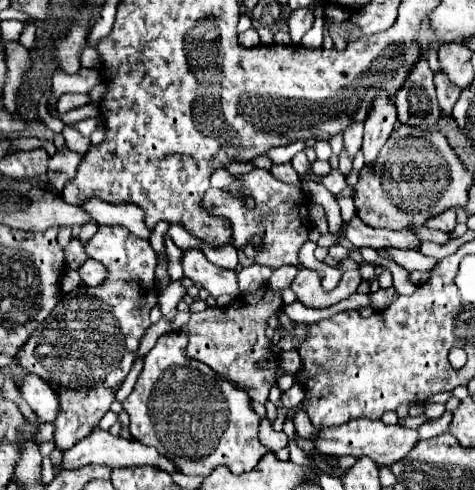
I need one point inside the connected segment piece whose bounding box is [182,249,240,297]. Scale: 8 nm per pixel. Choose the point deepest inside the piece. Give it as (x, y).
(217, 281)

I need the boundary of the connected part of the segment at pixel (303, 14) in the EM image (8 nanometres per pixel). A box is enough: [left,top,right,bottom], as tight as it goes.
[288,9,314,43]

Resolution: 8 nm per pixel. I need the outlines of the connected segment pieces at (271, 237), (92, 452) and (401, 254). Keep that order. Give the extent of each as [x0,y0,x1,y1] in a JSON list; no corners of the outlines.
[[202,169,310,269],[54,431,176,473],[386,249,438,271]]

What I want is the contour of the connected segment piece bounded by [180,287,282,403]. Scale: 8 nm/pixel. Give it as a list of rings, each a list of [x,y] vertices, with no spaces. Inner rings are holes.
[[[262,287],[254,293],[242,293],[230,307],[208,307],[206,311],[192,313],[190,321],[180,329],[188,337],[188,357],[212,367],[220,377],[244,389],[250,399],[266,403],[270,385],[276,383],[278,369],[278,351],[272,351],[272,347],[268,345],[270,339],[266,339],[266,321],[280,309],[280,305],[280,291]]]

